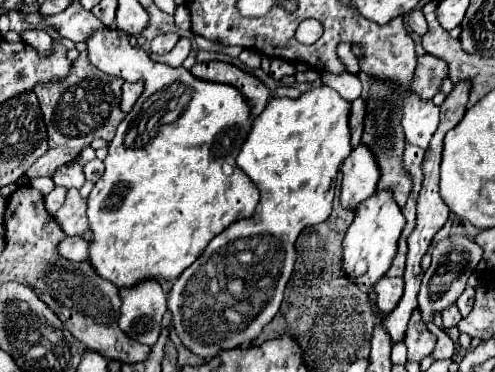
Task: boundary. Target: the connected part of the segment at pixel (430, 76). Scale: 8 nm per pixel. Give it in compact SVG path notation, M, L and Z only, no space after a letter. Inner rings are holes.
M422 55L418 57L412 91L416 91L422 99L432 99L440 91L442 79L448 75L448 67L440 57Z

